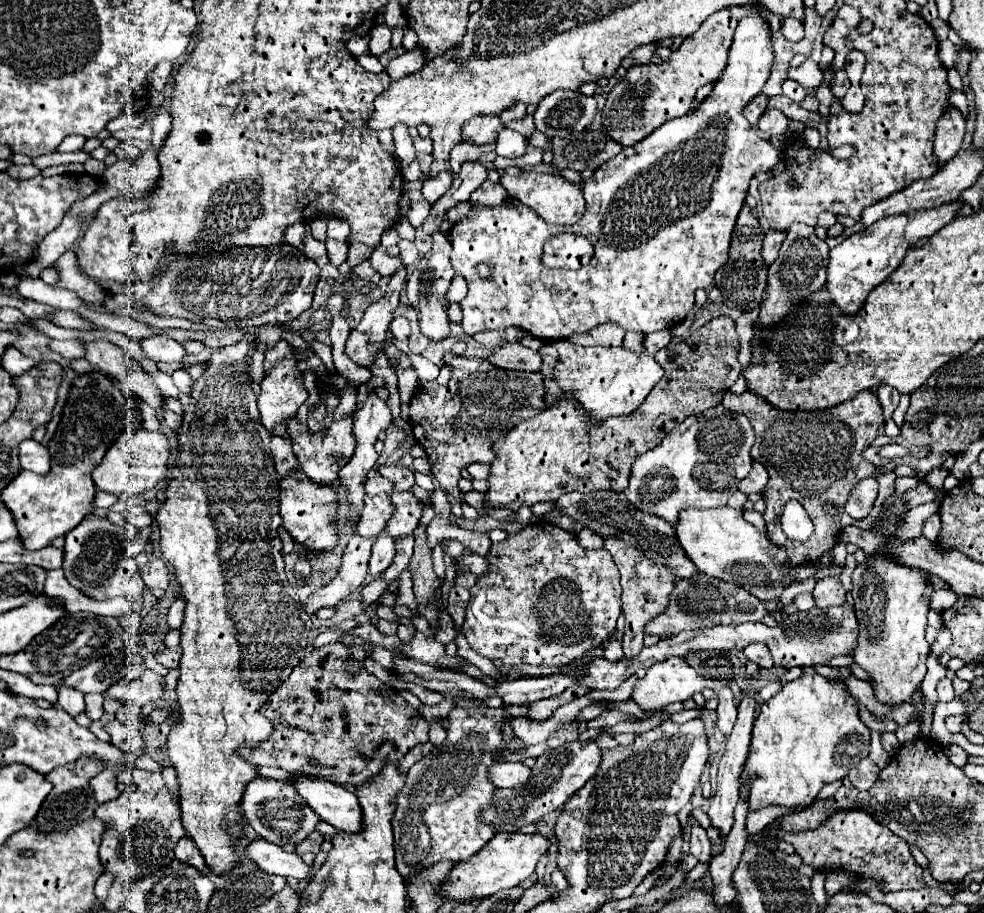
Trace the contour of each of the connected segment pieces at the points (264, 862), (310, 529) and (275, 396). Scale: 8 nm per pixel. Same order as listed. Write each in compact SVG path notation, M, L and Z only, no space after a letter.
M254 840L246 848L248 856L268 874L284 876L284 878L296 878L296 880L310 880L312 872L310 866L298 856L284 852L280 846L270 844L266 840Z
M294 470L280 480L282 528L302 548L310 548L310 550L316 550L316 552L328 552L328 550L336 548L336 544L338 544L336 510L338 510L338 492L336 492L334 486L314 484L300 470Z
M294 358L276 362L276 366L264 374L260 388L258 410L266 430L272 430L274 424L284 422L286 416L296 416L298 408L308 398L304 376L298 372L298 360Z

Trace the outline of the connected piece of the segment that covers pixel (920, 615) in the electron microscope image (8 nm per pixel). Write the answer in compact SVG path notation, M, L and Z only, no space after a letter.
M884 556L868 558L864 564L858 564L852 574L854 612L860 628L852 656L856 664L868 672L876 700L890 708L908 702L926 676L926 654L930 646L924 630L930 610L928 600L934 592L926 576L922 570L902 568Z

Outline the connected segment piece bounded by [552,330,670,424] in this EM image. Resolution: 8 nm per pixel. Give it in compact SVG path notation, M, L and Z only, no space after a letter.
M670 330L645 335L643 342L644 354L634 354L634 352L628 352L626 348L602 348L602 346L584 348L584 346L576 346L576 344L572 344L568 340L556 340L556 342L552 342L552 346L558 350L558 362L554 366L554 380L558 382L558 386L562 390L558 396L576 400L576 404L580 404L580 408L584 412L588 412L590 424L600 424L602 420L606 420L610 416L628 416L646 400L650 390L662 378L664 370L654 360L654 354L658 350L666 348L668 344L670 344Z

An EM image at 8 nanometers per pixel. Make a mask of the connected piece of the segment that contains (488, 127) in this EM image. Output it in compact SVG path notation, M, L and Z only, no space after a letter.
M474 116L462 126L462 142L472 142L476 146L490 144L500 132L504 124L498 116Z

